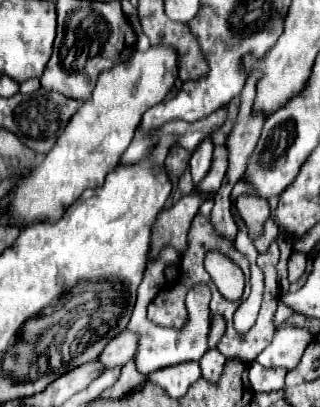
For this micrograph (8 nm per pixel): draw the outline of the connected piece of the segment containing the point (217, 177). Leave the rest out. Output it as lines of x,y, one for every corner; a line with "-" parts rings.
216,146
214,148
214,158
212,158
212,166
206,174
206,178
197,186
199,192
215,192
218,186
222,184
226,172
226,146

